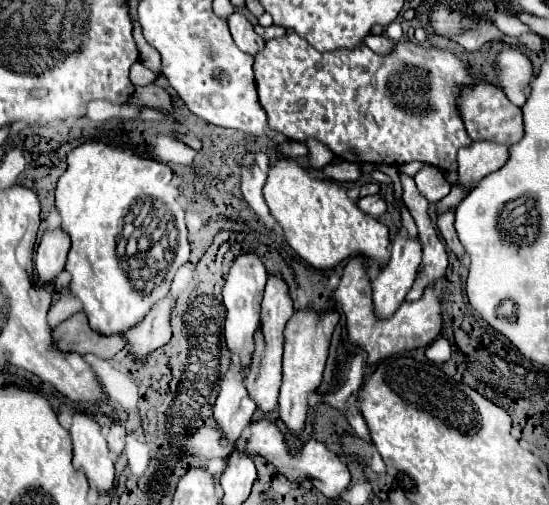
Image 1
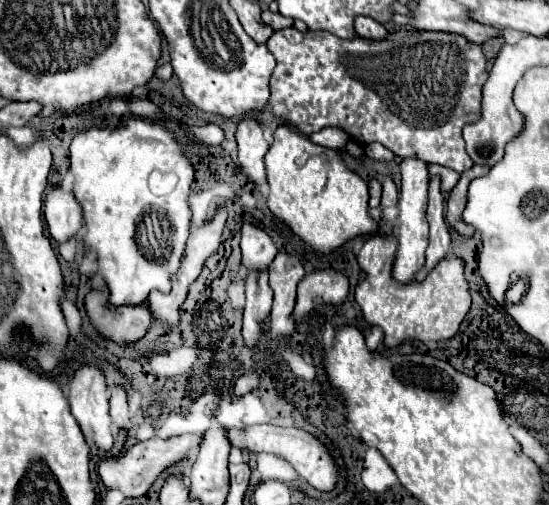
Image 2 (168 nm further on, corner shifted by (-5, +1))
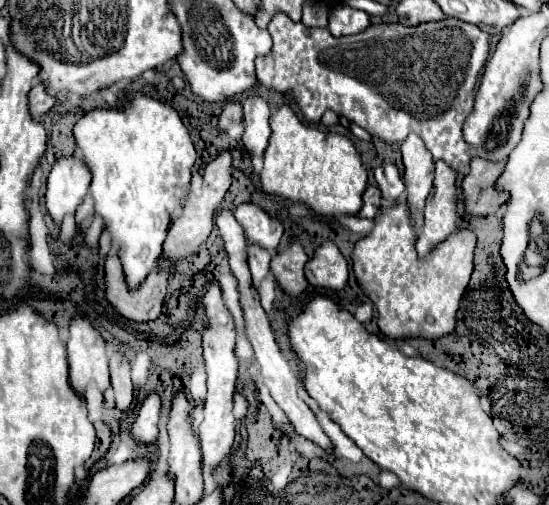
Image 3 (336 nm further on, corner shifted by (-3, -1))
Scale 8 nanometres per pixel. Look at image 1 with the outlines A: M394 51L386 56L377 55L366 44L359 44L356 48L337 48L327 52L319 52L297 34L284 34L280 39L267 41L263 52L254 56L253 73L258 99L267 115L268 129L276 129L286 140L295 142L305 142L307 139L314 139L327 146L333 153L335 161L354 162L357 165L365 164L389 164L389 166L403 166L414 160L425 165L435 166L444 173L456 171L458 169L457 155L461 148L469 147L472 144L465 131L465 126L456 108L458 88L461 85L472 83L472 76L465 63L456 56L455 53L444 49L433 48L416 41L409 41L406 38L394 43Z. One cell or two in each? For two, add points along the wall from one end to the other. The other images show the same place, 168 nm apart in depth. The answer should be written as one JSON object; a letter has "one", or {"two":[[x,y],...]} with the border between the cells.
{"A":"one"}

